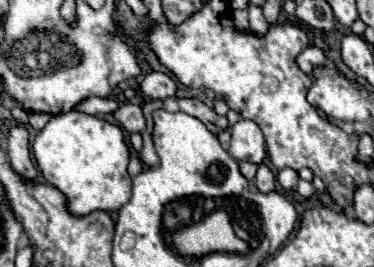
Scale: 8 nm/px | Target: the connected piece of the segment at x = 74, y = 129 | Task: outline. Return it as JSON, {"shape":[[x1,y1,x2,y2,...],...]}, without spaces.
{"shape":[[67,112,67,114,57,114,49,120,49,124,37,134,33,142,33,154,37,160,37,166,43,174,43,178,53,184,59,192,65,194,67,198,67,210,73,216,87,216,95,210,103,212,115,212,127,200,131,198,131,178,127,174,127,162,129,162,129,148,125,144,123,132,119,126,113,126,101,118,81,114,81,112]]}

